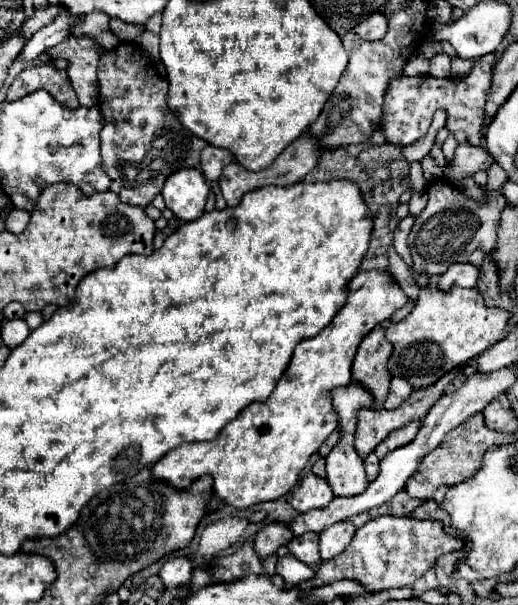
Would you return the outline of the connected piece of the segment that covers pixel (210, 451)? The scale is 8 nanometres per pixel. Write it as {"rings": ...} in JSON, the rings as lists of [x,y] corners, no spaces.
{"rings":[[[385,270],[381,272],[359,272],[347,286],[347,302],[343,308],[335,314],[329,326],[325,326],[317,336],[305,338],[297,344],[293,358],[289,362],[289,368],[277,382],[275,390],[265,402],[251,402],[247,408],[243,408],[237,418],[233,418],[221,434],[217,434],[211,442],[193,442],[193,444],[181,444],[179,448],[169,450],[157,464],[153,464],[153,478],[165,480],[167,484],[183,490],[189,488],[191,482],[195,482],[201,476],[213,478],[213,496],[223,500],[227,506],[235,510],[245,510],[249,506],[255,506],[259,502],[277,500],[279,496],[287,494],[299,480],[301,470],[309,462],[311,454],[319,450],[319,446],[325,442],[325,438],[337,430],[337,416],[331,406],[331,390],[339,386],[347,386],[351,382],[351,362],[355,358],[359,342],[365,338],[367,332],[371,332],[377,324],[391,318],[395,310],[403,308],[407,304],[405,292],[393,282],[393,276]]]}

